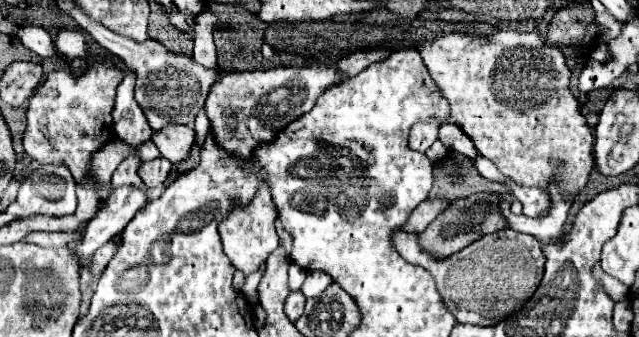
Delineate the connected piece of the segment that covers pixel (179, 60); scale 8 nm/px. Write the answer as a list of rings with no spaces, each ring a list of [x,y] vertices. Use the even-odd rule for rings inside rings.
[[[81,22],[81,26],[93,36],[95,42],[99,42],[109,52],[117,54],[127,64],[127,68],[137,74],[135,100],[143,108],[143,112],[149,120],[149,126],[153,130],[161,130],[165,124],[191,126],[195,122],[195,116],[197,116],[199,108],[205,104],[211,84],[215,84],[219,78],[219,74],[217,74],[219,70],[203,68],[193,58],[173,54],[161,42],[151,40],[151,38],[139,44],[129,38],[117,36],[111,30],[105,30],[103,26],[99,26],[95,22]]]

